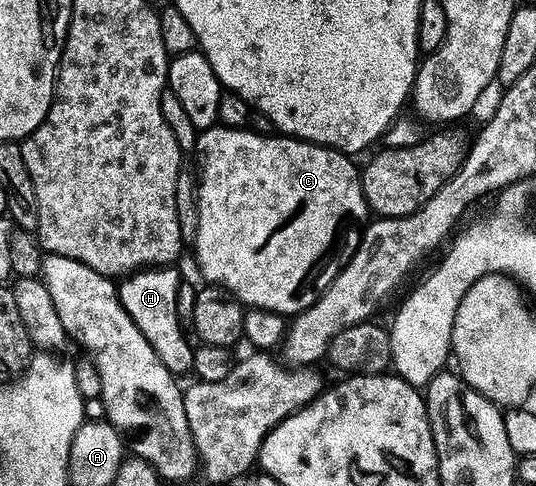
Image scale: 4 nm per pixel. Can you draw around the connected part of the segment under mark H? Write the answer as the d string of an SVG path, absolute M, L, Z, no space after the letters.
M147 268L142 272L132 273L118 287L119 302L125 312L149 340L165 368L176 376L187 373L190 375L194 371L195 356L193 345L191 346L192 339L189 334L187 339L187 334L183 331L184 319L180 318L177 312L177 292L180 285L181 279L175 268Z

